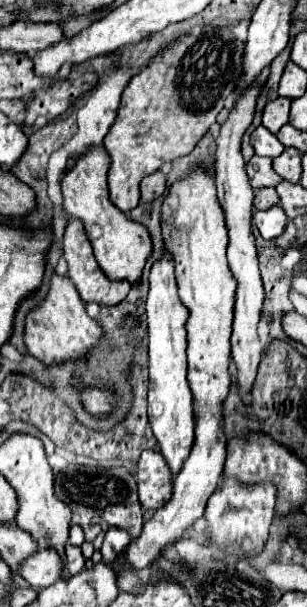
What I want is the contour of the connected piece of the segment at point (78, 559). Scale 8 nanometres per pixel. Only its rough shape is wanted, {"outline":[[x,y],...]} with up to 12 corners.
{"outline":[[67,543],[65,557],[71,575],[85,567],[81,547]]}

